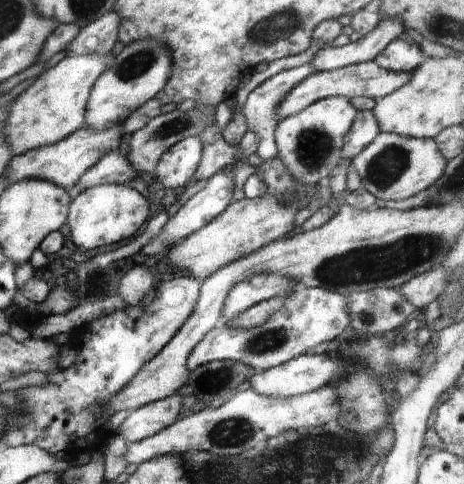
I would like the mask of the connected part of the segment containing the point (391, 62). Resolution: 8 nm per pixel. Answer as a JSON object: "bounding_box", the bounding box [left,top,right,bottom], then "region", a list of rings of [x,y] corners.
{"bounding_box":[374,39,425,72],"region":[[[394,39],[380,51],[374,61],[392,72],[410,72],[415,71],[425,58],[418,44]]]}

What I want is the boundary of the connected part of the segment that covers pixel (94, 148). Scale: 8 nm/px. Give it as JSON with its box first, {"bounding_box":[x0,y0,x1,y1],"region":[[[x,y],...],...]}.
{"bounding_box":[5,126,121,190],"region":[[[86,126],[75,130],[70,136],[58,141],[56,144],[39,149],[32,149],[23,155],[13,156],[5,170],[5,184],[10,186],[27,180],[45,180],[68,190],[77,184],[80,177],[97,163],[97,160],[106,151],[118,147],[121,126],[107,131],[93,131]]]}

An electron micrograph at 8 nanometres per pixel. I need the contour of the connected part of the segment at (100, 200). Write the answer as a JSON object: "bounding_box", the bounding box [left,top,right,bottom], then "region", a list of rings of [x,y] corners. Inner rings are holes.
{"bounding_box":[67,184,148,250],"region":[[[101,184],[82,191],[69,204],[67,223],[70,225],[70,245],[72,248],[96,250],[102,246],[112,246],[120,241],[138,235],[148,222],[148,198],[124,185]]]}

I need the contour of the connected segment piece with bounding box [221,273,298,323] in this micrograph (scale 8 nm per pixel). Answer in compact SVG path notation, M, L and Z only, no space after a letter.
M272 273L259 274L247 281L242 281L234 286L225 298L221 322L230 323L246 313L251 306L272 297L282 296L297 286L297 281Z

